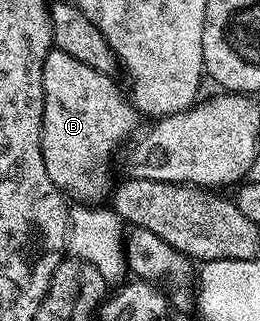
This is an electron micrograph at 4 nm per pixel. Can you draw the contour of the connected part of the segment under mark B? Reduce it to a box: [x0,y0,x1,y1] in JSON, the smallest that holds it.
[43,48,138,204]

